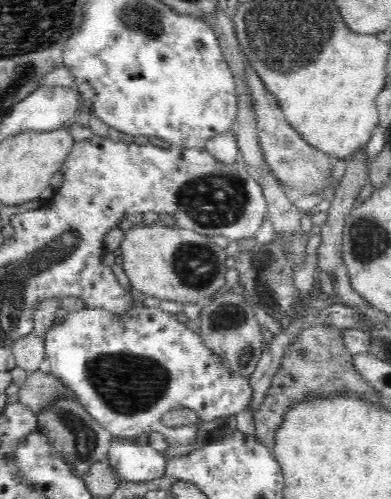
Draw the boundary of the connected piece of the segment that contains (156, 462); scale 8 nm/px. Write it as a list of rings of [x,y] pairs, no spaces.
[[[114,440],[107,462],[116,472],[132,483],[141,483],[165,475],[168,460],[145,440]]]

